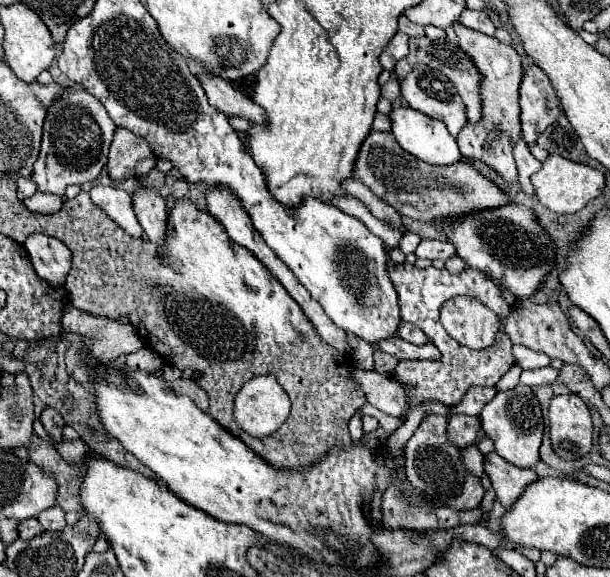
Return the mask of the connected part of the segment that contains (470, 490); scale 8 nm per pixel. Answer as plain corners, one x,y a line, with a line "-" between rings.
474,473
466,475
466,481
462,485
462,493
456,497
450,497
450,501
446,503
448,507
456,509
456,511
466,511
466,509
474,509
480,505
482,497
484,497
484,487
480,483
480,479

